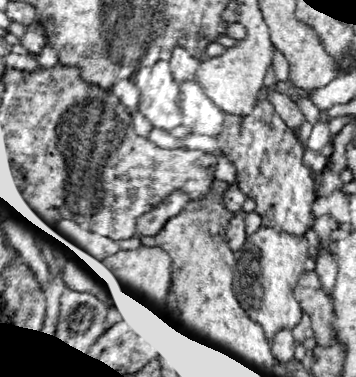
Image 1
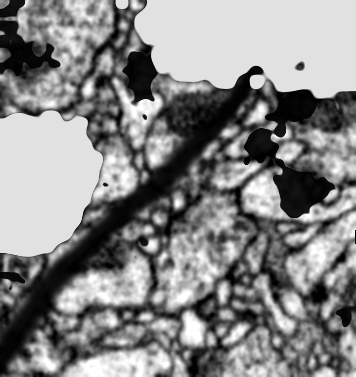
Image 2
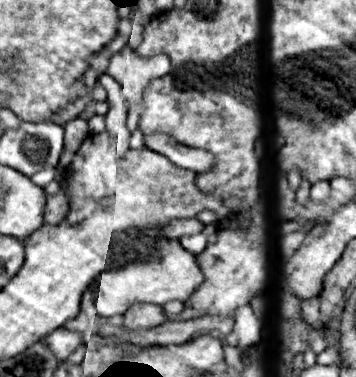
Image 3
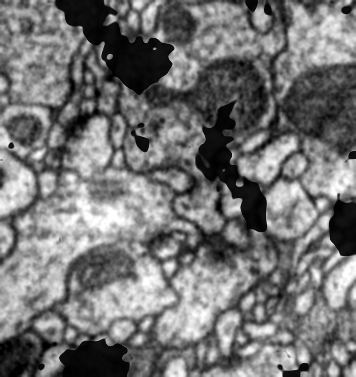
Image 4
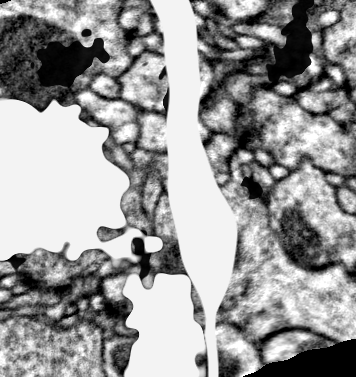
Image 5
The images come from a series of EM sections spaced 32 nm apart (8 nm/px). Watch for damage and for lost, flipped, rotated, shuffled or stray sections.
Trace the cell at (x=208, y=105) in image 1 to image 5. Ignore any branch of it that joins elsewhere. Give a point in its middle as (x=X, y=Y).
(x=157, y=134)

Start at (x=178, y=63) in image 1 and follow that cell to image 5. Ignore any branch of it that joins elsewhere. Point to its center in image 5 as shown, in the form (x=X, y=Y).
(x=108, y=86)

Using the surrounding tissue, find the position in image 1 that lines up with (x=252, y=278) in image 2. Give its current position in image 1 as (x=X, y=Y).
(x=309, y=123)

